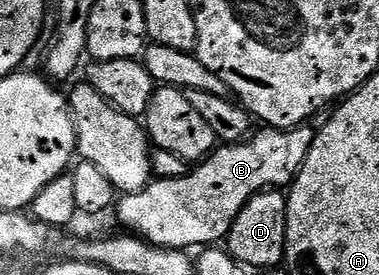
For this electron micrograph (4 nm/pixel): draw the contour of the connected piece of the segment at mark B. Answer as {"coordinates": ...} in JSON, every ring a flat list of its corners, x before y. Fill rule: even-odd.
{"coordinates":[[312,124,297,125,294,129,270,129,261,127,243,141,221,143,200,162,181,177,162,177,150,180,147,187,138,193,126,193,116,202,115,214,128,232,143,238,151,245,164,249,193,251,196,245,213,247,228,238,239,211,257,193,269,190,284,190,293,184,297,173,309,154,309,148,317,138,317,129]]}

